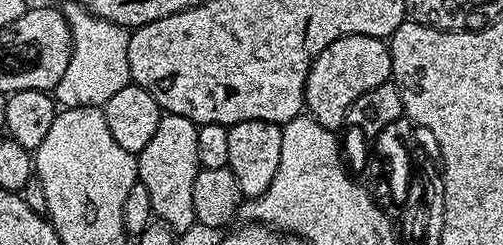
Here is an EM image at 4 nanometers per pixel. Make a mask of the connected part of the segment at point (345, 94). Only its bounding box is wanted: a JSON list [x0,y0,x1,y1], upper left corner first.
[304,35,392,132]

